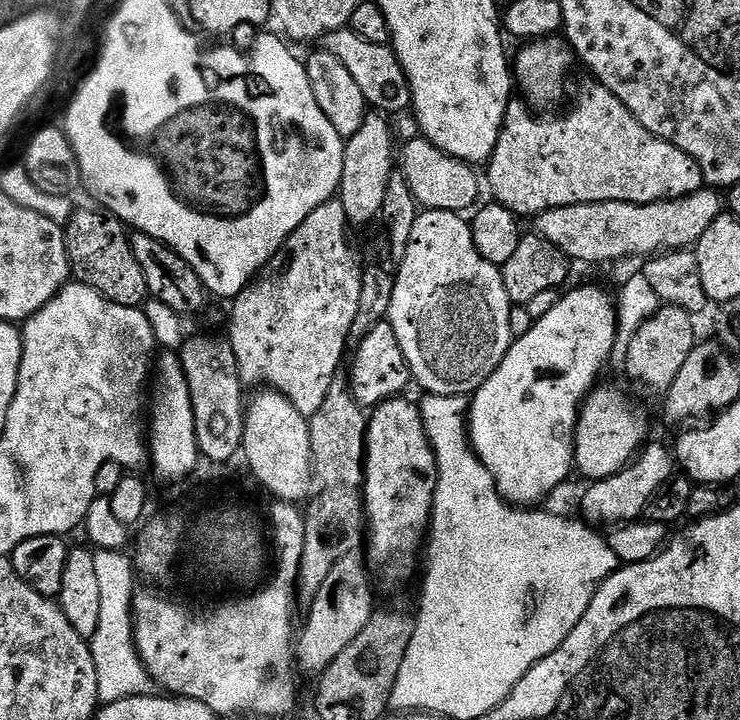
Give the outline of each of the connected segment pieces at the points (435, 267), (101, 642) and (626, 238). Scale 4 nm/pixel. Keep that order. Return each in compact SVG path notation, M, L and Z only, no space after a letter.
M424 210L419 213L414 222L414 230L410 230L410 242L406 246L406 254L400 263L400 269L396 272L396 285L394 286L394 298L390 298L390 310L388 311L387 323L391 324L394 334L398 338L398 346L402 346L402 354L406 354L406 362L412 371L412 379L418 385L421 384L423 390L429 396L467 396L471 397L498 370L502 358L510 350L514 339L510 330L510 314L513 305L504 289L500 268L495 264L486 262L482 254L478 254L478 246L474 246L472 237L472 225L459 212L433 212Z
M99 549L94 554L98 583L101 587L101 611L98 630L93 634L90 647L94 658L94 670L98 674L98 694L100 704L113 704L126 698L146 696L153 691L152 675L146 670L136 649L136 635L132 629L132 602L135 600L136 586L133 559L123 551Z
M701 190L683 196L677 200L663 200L649 204L631 204L630 202L590 202L562 206L549 212L541 212L535 217L535 235L546 238L546 242L554 242L564 251L569 261L581 260L584 264L612 264L615 260L628 260L631 256L641 258L654 257L665 250L691 249L710 230L710 226L722 215L722 196L716 190Z

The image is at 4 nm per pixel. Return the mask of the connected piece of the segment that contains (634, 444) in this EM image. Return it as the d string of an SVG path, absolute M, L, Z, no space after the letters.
M597 386L588 394L576 422L575 467L589 481L610 478L631 464L641 451L648 432L648 420L635 412L620 388Z

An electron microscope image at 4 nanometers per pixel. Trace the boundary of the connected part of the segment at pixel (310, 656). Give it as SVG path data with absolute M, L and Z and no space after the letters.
M363 551L346 554L346 558L341 558L334 565L334 570L330 570L330 575L326 577L326 582L322 582L322 590L318 590L315 600L307 605L308 617L305 620L303 617L296 647L299 667L305 673L324 673L338 654L342 653L370 622L374 606L372 576L368 573L368 568L370 569L370 564Z

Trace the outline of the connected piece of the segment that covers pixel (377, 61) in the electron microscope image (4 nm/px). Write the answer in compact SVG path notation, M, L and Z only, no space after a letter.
M339 28L336 32L326 34L322 41L323 51L334 54L346 66L346 70L358 82L366 102L375 111L381 114L393 114L392 112L408 112L412 106L412 91L410 82L398 62L395 52L387 44L375 44L358 38L352 29Z

